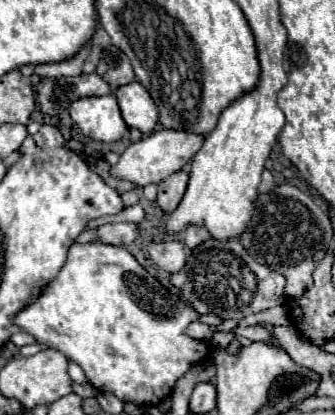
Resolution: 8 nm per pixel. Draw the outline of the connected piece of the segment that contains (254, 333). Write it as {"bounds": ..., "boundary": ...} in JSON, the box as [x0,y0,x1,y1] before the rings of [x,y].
{"bounds":[233,325,275,345],"boundary":[[[249,325],[249,327],[237,327],[233,329],[237,333],[237,337],[247,337],[251,341],[263,341],[269,345],[275,345],[275,337],[269,329],[265,329],[263,325]]]}

